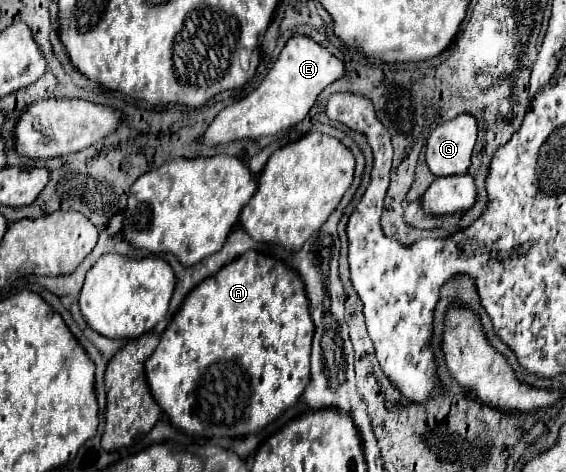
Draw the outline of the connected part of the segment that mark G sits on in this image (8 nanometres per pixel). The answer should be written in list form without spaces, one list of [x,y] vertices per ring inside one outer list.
[[[458,115],[438,125],[428,137],[428,167],[436,177],[466,173],[476,143],[476,119]]]

